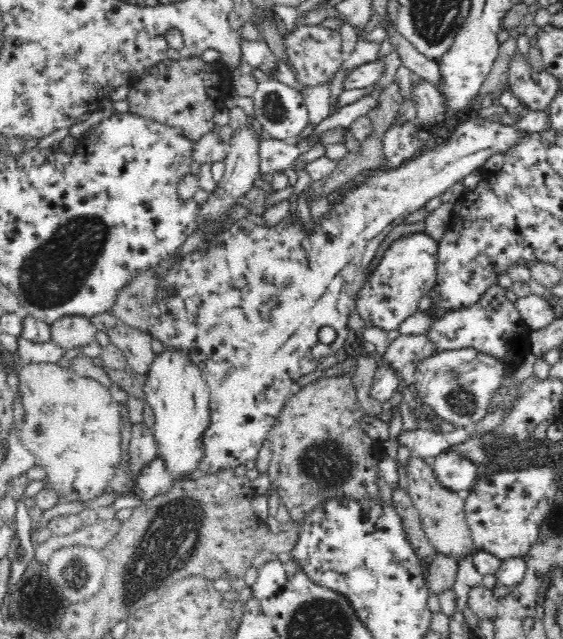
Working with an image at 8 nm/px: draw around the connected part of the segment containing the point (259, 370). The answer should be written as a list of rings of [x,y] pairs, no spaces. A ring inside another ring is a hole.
[[[476,115],[466,116],[461,121],[458,122],[457,127],[454,129],[451,135],[447,137],[447,139],[445,139],[443,142],[438,141],[427,151],[423,151],[422,153],[419,153],[418,155],[415,156],[414,159],[409,159],[408,162],[405,162],[400,168],[397,168],[395,170],[379,170],[379,169],[372,170],[369,172],[369,174],[363,177],[363,181],[361,181],[360,183],[359,181],[357,181],[357,183],[355,183],[355,185],[353,185],[352,187],[349,186],[348,188],[345,188],[343,186],[341,187],[342,190],[339,189],[339,190],[333,191],[333,192],[339,192],[338,200],[335,200],[334,202],[330,201],[331,205],[329,207],[329,211],[327,211],[326,213],[318,217],[318,219],[312,225],[312,227],[308,229],[309,233],[307,231],[307,228],[305,228],[306,219],[303,219],[298,214],[295,214],[293,216],[293,214],[289,213],[286,218],[283,218],[280,221],[277,221],[275,225],[267,224],[263,220],[262,215],[247,214],[241,219],[239,219],[237,222],[233,223],[233,225],[228,230],[223,230],[222,232],[219,232],[217,234],[217,237],[213,237],[211,241],[207,240],[205,242],[207,243],[207,245],[201,244],[199,247],[197,247],[197,249],[195,249],[194,251],[191,251],[191,253],[187,253],[187,255],[185,255],[184,257],[183,256],[179,257],[178,260],[176,261],[176,264],[173,267],[171,267],[169,271],[167,271],[167,275],[163,275],[163,277],[159,277],[159,285],[156,293],[157,297],[155,297],[155,301],[153,301],[153,305],[151,305],[149,309],[147,332],[150,334],[150,336],[153,339],[157,339],[157,341],[161,343],[164,349],[177,349],[181,353],[186,353],[186,357],[189,358],[189,360],[193,362],[195,366],[198,366],[201,373],[203,373],[203,378],[205,378],[205,382],[209,387],[211,425],[209,429],[207,429],[207,431],[203,433],[203,437],[201,437],[201,447],[203,447],[203,463],[201,463],[201,465],[197,467],[197,469],[200,469],[200,472],[196,472],[196,475],[199,475],[199,474],[205,475],[207,473],[217,472],[219,471],[219,469],[222,470],[223,468],[234,469],[241,464],[245,464],[245,461],[247,461],[247,459],[252,459],[254,461],[257,459],[259,448],[262,447],[262,441],[267,439],[267,437],[270,437],[269,431],[271,427],[273,427],[274,421],[276,420],[276,417],[279,415],[279,412],[281,411],[283,404],[286,402],[285,399],[287,399],[291,395],[291,393],[294,392],[294,391],[289,391],[289,389],[296,389],[295,380],[299,379],[303,375],[306,375],[312,371],[315,371],[317,369],[317,364],[319,359],[321,359],[321,357],[323,357],[324,355],[327,355],[327,354],[341,355],[344,352],[344,350],[346,350],[346,345],[349,343],[353,335],[351,329],[347,327],[348,317],[351,311],[356,309],[356,301],[358,298],[357,294],[360,293],[360,289],[365,284],[365,275],[367,275],[366,269],[369,266],[372,259],[374,258],[374,255],[378,247],[381,245],[383,239],[387,237],[387,235],[389,234],[389,232],[391,232],[391,230],[393,229],[393,227],[395,227],[395,225],[399,225],[399,223],[404,223],[405,217],[407,217],[409,213],[415,211],[415,209],[417,209],[421,205],[425,205],[425,203],[427,203],[427,201],[429,201],[430,199],[433,199],[433,197],[437,197],[441,195],[441,193],[443,193],[444,191],[447,191],[447,189],[449,189],[451,185],[455,184],[456,181],[463,180],[466,175],[469,175],[472,171],[475,171],[475,169],[482,168],[482,165],[485,163],[485,161],[487,161],[487,159],[489,159],[489,157],[491,157],[491,155],[493,155],[494,153],[499,153],[499,151],[502,153],[505,153],[507,151],[507,148],[509,148],[510,145],[513,145],[515,142],[518,142],[518,139],[522,135],[523,135],[522,131],[518,131],[518,129],[515,129],[512,125],[505,126],[505,125],[499,124],[499,122],[494,120],[492,117],[490,118],[486,117],[486,119],[481,119],[481,118],[476,118]],[[322,325],[331,325],[331,327],[333,327],[333,329],[335,329],[336,331],[336,339],[328,345],[319,342],[319,339],[317,338],[317,329],[319,329],[319,327],[321,327]]]

